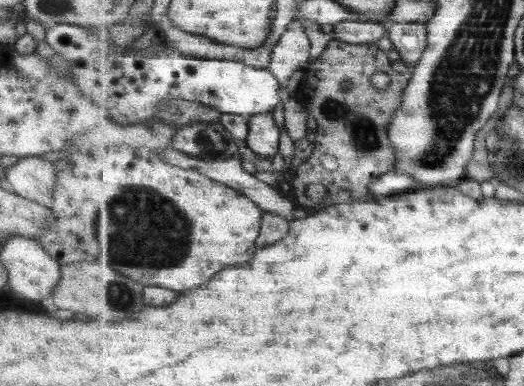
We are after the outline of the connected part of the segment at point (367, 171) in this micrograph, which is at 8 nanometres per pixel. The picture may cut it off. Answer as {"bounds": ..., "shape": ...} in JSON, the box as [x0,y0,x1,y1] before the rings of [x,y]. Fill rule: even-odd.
{"bounds":[290,38,413,210],"shape":[[[337,38],[331,39],[323,56],[309,63],[305,71],[306,78],[297,100],[315,118],[318,130],[316,151],[299,168],[299,176],[290,178],[295,179],[296,200],[311,210],[317,210],[317,202],[308,197],[308,186],[313,183],[323,183],[329,187],[330,196],[326,202],[321,202],[326,206],[375,200],[370,186],[384,175],[394,172],[400,161],[389,132],[399,109],[405,103],[405,93],[413,75],[410,72],[397,72],[389,53],[379,48],[378,43],[349,44]],[[379,72],[391,76],[392,82],[387,89],[373,85],[373,76]],[[325,154],[337,158],[337,170],[325,170]]]}

